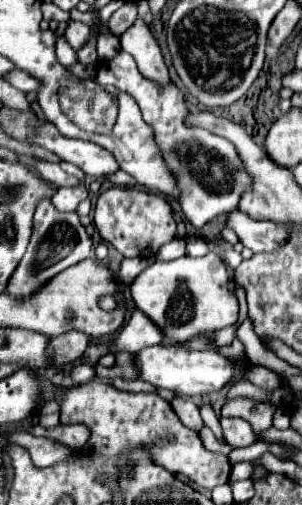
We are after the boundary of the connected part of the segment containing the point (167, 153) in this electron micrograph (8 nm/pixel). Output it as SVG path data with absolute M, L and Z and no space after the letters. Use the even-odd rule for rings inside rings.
M120 50L114 58L100 62L92 80L100 86L114 86L138 102L144 122L154 130L154 140L164 156L164 164L168 164L168 170L176 176L176 184L180 184L178 200L182 212L196 230L200 230L208 220L226 214L228 206L238 206L244 188L248 188L252 180L248 180L248 172L240 168L236 148L232 148L232 142L222 136L186 124L190 110L184 102L182 90L174 82L156 84L154 80L144 78L132 56L124 50Z

